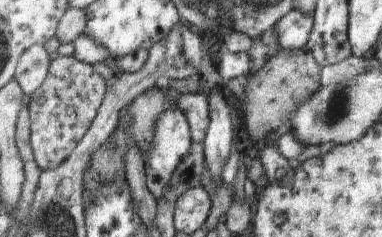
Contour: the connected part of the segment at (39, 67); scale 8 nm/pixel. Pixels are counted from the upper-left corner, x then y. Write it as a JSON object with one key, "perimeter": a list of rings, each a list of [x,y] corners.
{"perimeter":[[[34,44],[21,59],[16,80],[28,95],[36,93],[48,77],[54,54],[48,53],[44,44]]]}

